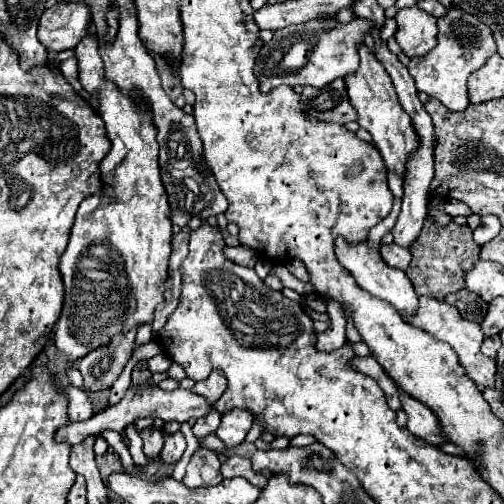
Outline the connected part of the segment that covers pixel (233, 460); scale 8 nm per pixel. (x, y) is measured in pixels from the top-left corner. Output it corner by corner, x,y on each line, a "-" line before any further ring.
230,457
230,459
226,459
226,463
222,463
222,467
220,467
220,473
222,473
224,479
244,477
254,485
260,485
260,487
266,485
266,477
254,473
252,471
252,463
246,457

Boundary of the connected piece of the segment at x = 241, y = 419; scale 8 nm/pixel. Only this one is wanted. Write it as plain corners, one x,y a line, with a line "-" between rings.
232,409
222,415
222,421
220,421
220,427
216,429
216,435
224,441
226,447
236,447
244,441
246,433
252,427
252,421
254,421
254,417
250,415
250,411

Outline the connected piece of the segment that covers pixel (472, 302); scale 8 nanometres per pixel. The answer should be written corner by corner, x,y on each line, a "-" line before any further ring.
468,289
446,295
446,303
454,305
460,311
462,317
466,317
470,321
476,321
476,323
480,323
482,313
486,313
486,307
488,307
488,303
480,299
480,295
474,295

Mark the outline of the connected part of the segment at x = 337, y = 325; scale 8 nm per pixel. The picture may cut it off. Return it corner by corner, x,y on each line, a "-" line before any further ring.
328,301
328,317
330,325
324,333
318,335
316,347
320,351
334,351
346,343
346,315
342,307
338,307
334,301

